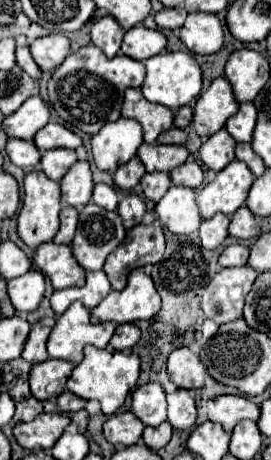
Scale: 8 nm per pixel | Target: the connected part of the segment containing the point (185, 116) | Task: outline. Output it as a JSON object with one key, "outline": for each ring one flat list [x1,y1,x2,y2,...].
{"outline":[[190,106,178,108,178,110,176,110,176,114,174,114,174,126,176,126,176,128,182,128,182,130,186,130,186,128,190,126,192,114,194,114,194,110,192,110]]}

